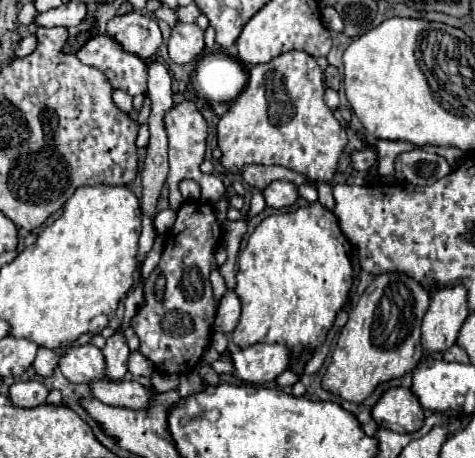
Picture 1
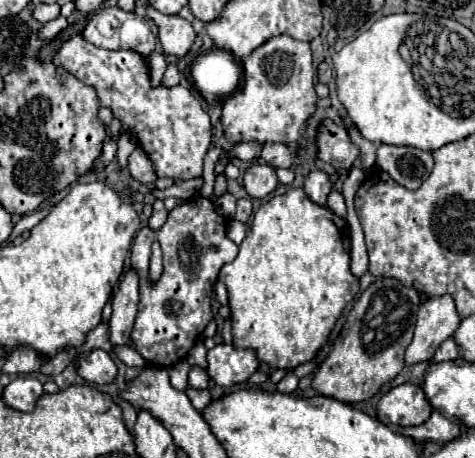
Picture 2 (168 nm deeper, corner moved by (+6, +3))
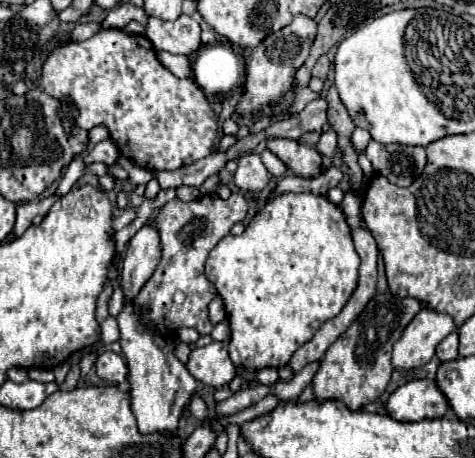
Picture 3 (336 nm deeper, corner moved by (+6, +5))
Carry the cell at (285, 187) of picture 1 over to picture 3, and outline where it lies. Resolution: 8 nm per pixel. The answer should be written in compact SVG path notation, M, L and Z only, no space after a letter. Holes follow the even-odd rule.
M250 152L238 158L238 170L234 174L234 182L240 190L244 192L262 190L268 184L268 180L270 180L270 174L258 154Z

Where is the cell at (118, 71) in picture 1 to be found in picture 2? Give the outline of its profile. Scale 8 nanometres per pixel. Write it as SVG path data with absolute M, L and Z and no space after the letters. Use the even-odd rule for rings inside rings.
M72 36L52 60L76 78L92 84L102 106L112 108L132 138L148 152L158 178L170 176L176 182L202 174L202 158L212 140L212 126L200 102L184 86L152 88L146 62L136 52L112 52L96 48L82 36Z

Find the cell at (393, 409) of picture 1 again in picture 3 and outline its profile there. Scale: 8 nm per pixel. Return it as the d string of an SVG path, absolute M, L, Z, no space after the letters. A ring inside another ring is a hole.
M410 380L386 404L388 414L400 422L442 418L448 408L450 404L434 380Z

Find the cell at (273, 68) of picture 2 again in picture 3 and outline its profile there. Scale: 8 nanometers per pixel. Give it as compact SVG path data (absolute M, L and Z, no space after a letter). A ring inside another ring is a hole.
M298 14L288 26L284 26L278 32L272 32L252 54L246 66L246 84L244 84L244 96L238 102L238 114L250 116L252 110L260 110L264 104L276 102L284 92L292 88L292 78L296 70L300 68L300 48L302 48L302 62L308 58L310 46L316 38L316 20L308 18L304 14Z

